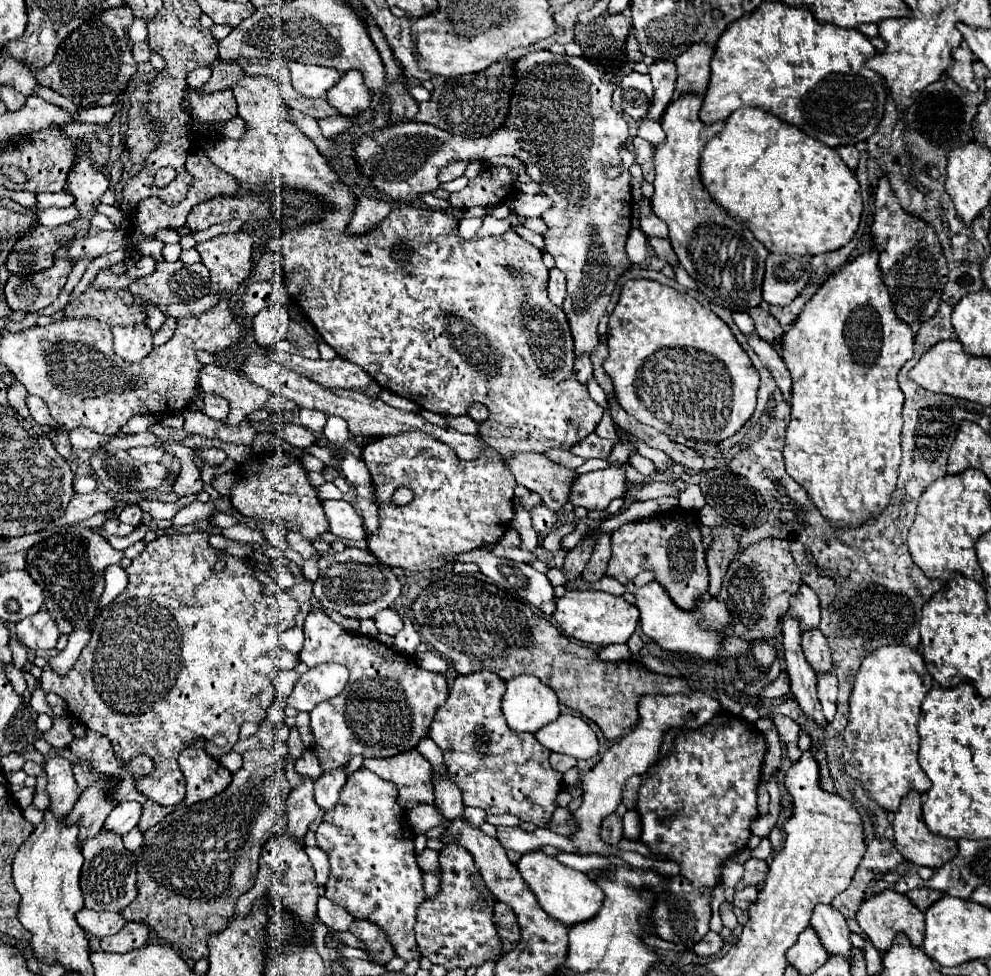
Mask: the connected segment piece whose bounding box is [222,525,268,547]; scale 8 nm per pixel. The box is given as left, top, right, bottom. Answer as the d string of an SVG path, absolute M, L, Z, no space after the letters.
M232 525L232 527L228 527L228 529L222 529L222 535L224 535L226 539L232 539L232 541L256 544L259 547L268 545L259 531L241 525Z

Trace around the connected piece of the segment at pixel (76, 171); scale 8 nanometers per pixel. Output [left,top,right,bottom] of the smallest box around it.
[68,151,108,231]

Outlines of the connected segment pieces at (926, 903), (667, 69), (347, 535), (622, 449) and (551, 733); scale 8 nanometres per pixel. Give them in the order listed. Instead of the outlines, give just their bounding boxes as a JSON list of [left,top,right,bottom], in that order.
[[906,887,942,911],[648,61,676,119],[322,501,367,541],[608,441,636,463],[536,713,598,759]]

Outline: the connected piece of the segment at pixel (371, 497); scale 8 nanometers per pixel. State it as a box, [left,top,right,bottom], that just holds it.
[340,453,376,501]

